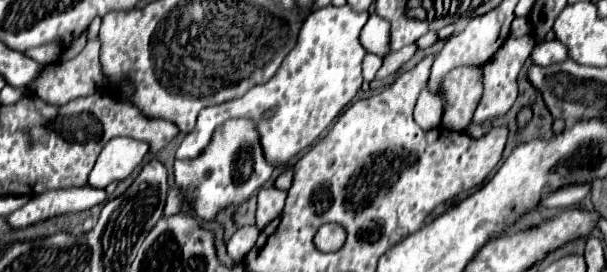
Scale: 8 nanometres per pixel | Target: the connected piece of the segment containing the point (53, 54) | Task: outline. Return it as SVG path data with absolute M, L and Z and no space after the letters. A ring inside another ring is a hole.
M44 44L40 48L32 48L32 50L26 50L24 54L26 56L32 56L34 60L40 60L42 64L48 64L52 60L58 60L60 58L60 44Z

